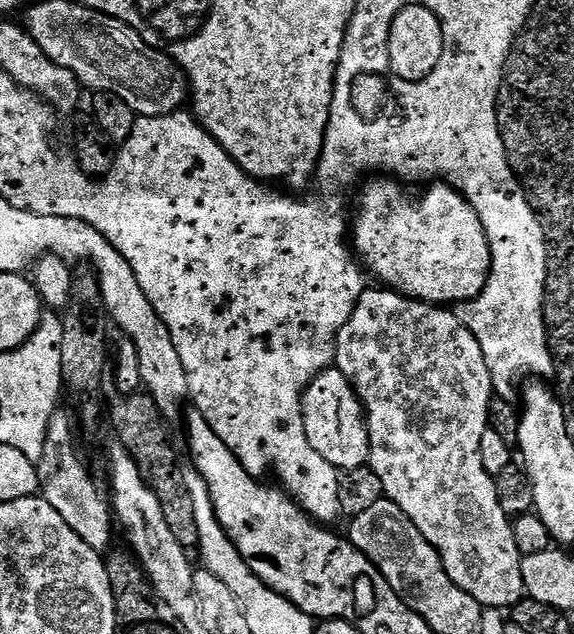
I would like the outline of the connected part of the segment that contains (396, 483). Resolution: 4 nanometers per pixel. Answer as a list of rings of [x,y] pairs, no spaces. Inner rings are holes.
[[[386,287],[367,288],[358,300],[358,306],[352,311],[348,323],[338,332],[338,346],[334,352],[334,365],[348,379],[348,383],[362,400],[362,408],[366,410],[366,426],[370,436],[370,459],[368,467],[380,475],[380,483],[385,500],[396,503],[416,527],[420,527],[420,535],[432,543],[432,547],[438,550],[440,559],[452,579],[452,583],[459,585],[472,599],[476,599],[486,609],[509,610],[523,600],[522,587],[522,558],[523,555],[516,547],[514,538],[514,526],[507,520],[504,507],[500,507],[500,499],[496,495],[494,486],[495,478],[488,471],[484,471],[484,462],[480,459],[480,435],[489,426],[489,403],[494,393],[492,379],[488,371],[488,363],[484,363],[484,351],[480,351],[480,343],[476,343],[476,335],[464,327],[464,323],[458,317],[457,312],[441,305],[431,305],[428,301],[420,301],[402,296],[397,291],[391,291]],[[462,521],[478,521],[474,529],[466,529]]]

